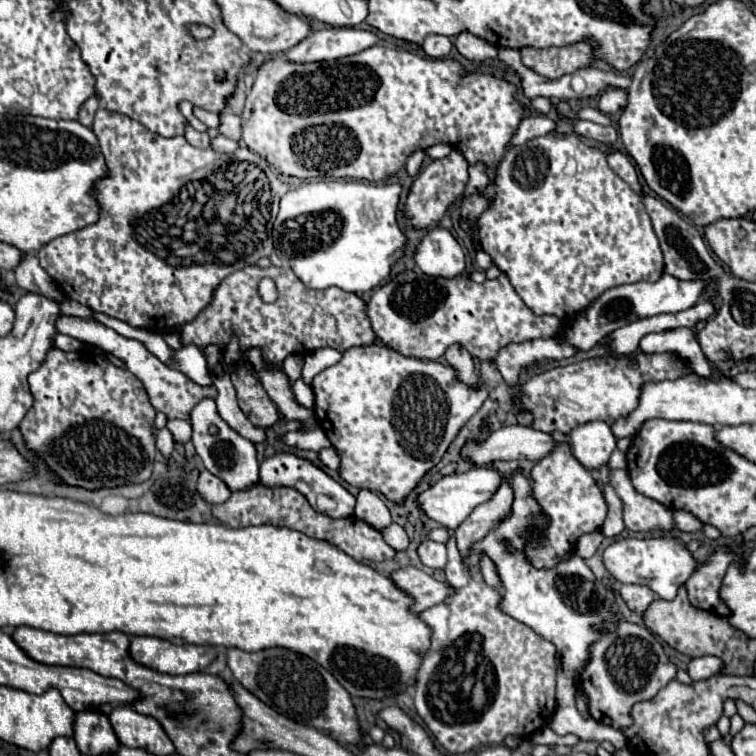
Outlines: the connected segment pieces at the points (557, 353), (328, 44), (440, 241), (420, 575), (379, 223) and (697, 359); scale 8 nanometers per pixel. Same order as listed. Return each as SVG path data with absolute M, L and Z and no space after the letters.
M538 338L538 340L532 340L532 342L506 346L504 350L500 350L494 364L502 372L506 384L516 386L518 384L518 374L524 366L530 366L530 364L536 364L536 362L542 362L542 360L570 358L576 352L578 350L562 338L550 338L550 340L540 340Z
M322 28L308 34L300 44L286 52L292 62L320 62L336 60L350 54L358 54L378 42L378 36L370 30L358 28Z
M442 226L428 230L418 242L414 262L428 276L454 278L464 272L464 252L456 238Z
M406 566L402 570L396 570L390 574L390 578L406 594L412 594L412 598L414 598L412 610L416 610L416 612L424 612L424 610L444 602L446 596L450 596L448 592L456 592L448 582L440 582L416 566Z
M318 180L298 186L280 198L280 212L272 226L276 254L288 260L292 272L314 290L338 286L346 292L362 294L388 278L396 258L404 254L406 236L396 226L400 184L370 184L352 180Z
M674 328L674 330L666 330L666 332L658 332L658 334L646 334L640 340L640 350L648 352L648 354L668 350L668 352L678 354L682 360L686 360L688 366L696 374L700 374L700 376L712 374L712 368L708 366L708 360L698 344L692 328Z

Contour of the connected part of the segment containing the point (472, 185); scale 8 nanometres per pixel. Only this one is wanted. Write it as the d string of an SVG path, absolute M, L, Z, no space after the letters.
M476 164L476 166L472 166L468 172L470 172L470 180L468 180L468 186L466 186L466 196L474 194L476 190L482 190L482 188L488 184L486 174L484 174L484 166Z

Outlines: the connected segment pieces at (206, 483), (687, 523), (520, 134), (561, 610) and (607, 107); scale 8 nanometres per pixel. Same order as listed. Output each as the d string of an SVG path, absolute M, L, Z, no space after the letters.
M202 470L198 478L198 494L208 504L222 504L230 498L232 492L228 490L228 486L224 486L224 482L220 482L220 478L210 476L208 470Z
M676 510L674 512L674 522L682 532L698 532L702 528L702 522L696 520L696 516L686 512L686 510Z
M528 116L520 122L514 138L512 138L512 144L524 144L536 136L544 136L548 132L552 132L556 128L556 122L550 120L548 116Z
M514 470L512 478L512 490L514 490L514 502L512 502L512 514L500 522L496 528L488 532L484 540L472 546L470 556L464 560L470 568L478 570L480 554L486 552L498 566L498 574L504 586L504 598L500 602L500 608L516 618L518 622L524 622L536 634L548 638L556 650L558 650L558 686L556 686L556 712L550 720L550 728L558 734L576 734L580 740L608 740L616 748L626 748L626 736L622 730L616 730L612 726L604 726L602 722L596 722L594 718L584 720L580 718L574 702L576 694L576 682L580 672L584 670L586 662L590 660L590 646L602 636L602 632L614 632L620 622L620 612L616 608L616 594L604 586L592 570L584 564L584 560L570 552L570 558L564 558L554 568L534 568L532 562L526 558L526 548L530 544L542 544L544 542L544 530L548 528L548 516L542 510L542 506L532 496L532 486L528 476L522 474L522 470Z
M608 88L608 90L604 90L600 94L600 100L598 100L598 108L604 114L616 114L616 112L624 110L626 104L628 104L626 92L620 90L620 88Z

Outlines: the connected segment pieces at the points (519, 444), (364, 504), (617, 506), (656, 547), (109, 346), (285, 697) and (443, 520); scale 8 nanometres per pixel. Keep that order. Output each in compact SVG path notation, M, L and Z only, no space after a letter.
M504 426L494 432L484 442L470 442L462 448L462 456L476 464L488 464L496 460L532 460L538 462L546 458L556 448L552 434L540 432L528 426Z
M360 490L356 498L356 516L374 526L376 530L382 530L384 522L392 522L386 504L370 490Z
M602 466L600 468L600 474L602 474L602 484L604 484L604 498L606 498L606 504L608 504L608 516L604 520L604 526L602 526L602 532L604 536L610 536L610 538L616 538L622 530L624 530L624 522L622 522L622 502L620 498L616 496L616 492L612 490L612 486L608 486L608 472L610 468L608 466Z
M670 536L660 538L616 538L602 554L602 562L606 570L620 584L644 584L656 592L662 600L674 600L680 586L692 576L692 572L700 566L694 560L692 552L684 542Z
M60 314L60 316L56 318L56 324L54 324L54 326L56 326L56 330L58 330L60 334L72 336L72 338L76 338L76 340L80 340L80 342L94 344L94 346L102 348L104 352L108 352L108 354L120 358L120 360L124 362L124 366L126 366L138 380L142 380L142 384L144 384L144 388L146 388L146 392L148 392L148 396L150 396L150 404L152 404L158 412L166 414L168 420L172 420L172 418L190 420L190 412L192 412L192 408L194 408L198 402L202 402L204 398L212 398L212 400L214 400L216 394L218 394L214 384L212 384L212 386L200 386L200 384L192 382L184 372L180 372L180 370L176 370L176 368L170 368L168 364L164 364L162 360L158 360L140 340L124 338L124 336L120 336L118 332L114 332L112 328L108 328L108 326L96 322L96 320L86 320L86 318L78 318L78 316L64 316L64 314Z
M230 648L228 668L246 690L250 690L256 698L274 708L278 714L292 718L298 724L326 730L328 736L346 746L358 744L362 740L358 714L350 694L318 662L284 648L270 648L254 654Z
M472 468L464 474L450 474L450 476L444 476L442 480L438 480L434 486L430 486L430 490L426 490L424 494L420 494L420 506L422 510L436 522L440 522L442 526L454 530L458 528L466 516L478 506L478 504L484 504L488 502L494 492L500 488L502 484L502 474L496 472L496 470L490 470L490 468Z

